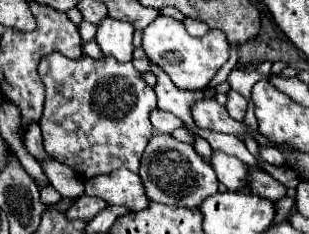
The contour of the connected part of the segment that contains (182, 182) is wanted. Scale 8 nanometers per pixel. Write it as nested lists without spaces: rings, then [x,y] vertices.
[[[152,133],[140,161],[140,177],[150,201],[158,203],[198,207],[206,197],[218,193],[218,179],[214,177],[214,169],[210,169],[210,165],[202,161],[192,145],[176,141],[170,133]]]

